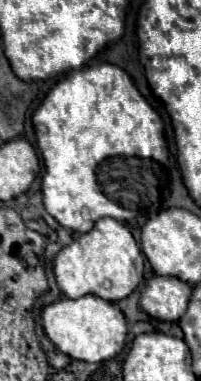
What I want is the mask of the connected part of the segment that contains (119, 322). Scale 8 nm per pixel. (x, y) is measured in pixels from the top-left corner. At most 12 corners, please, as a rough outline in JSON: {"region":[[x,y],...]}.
{"region":[[87,294],[43,310],[49,340],[85,362],[115,358],[127,338],[117,304]]}

